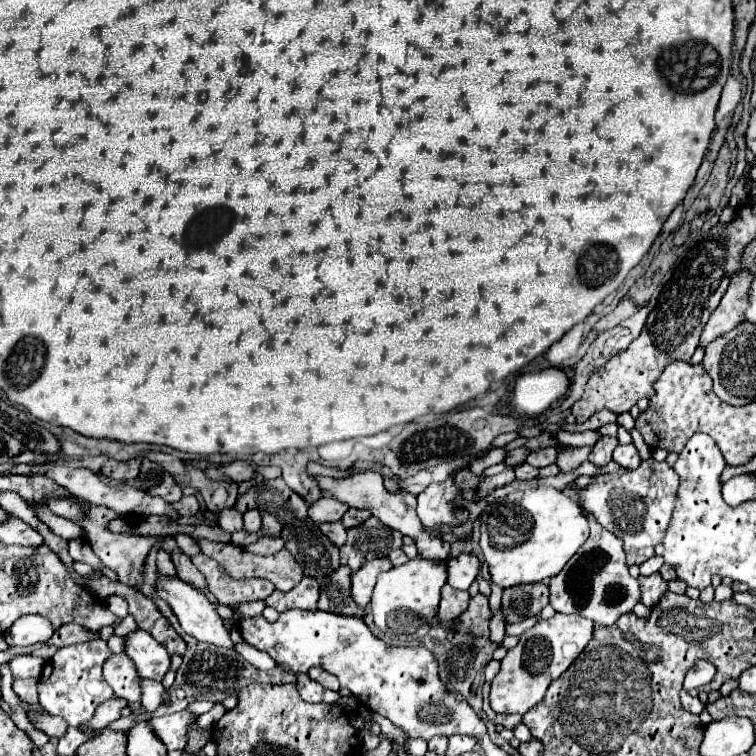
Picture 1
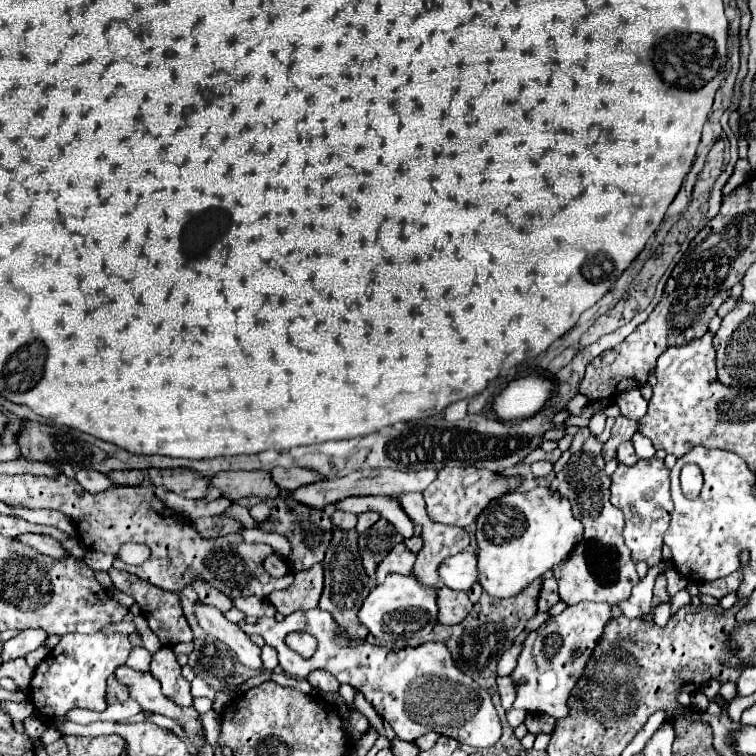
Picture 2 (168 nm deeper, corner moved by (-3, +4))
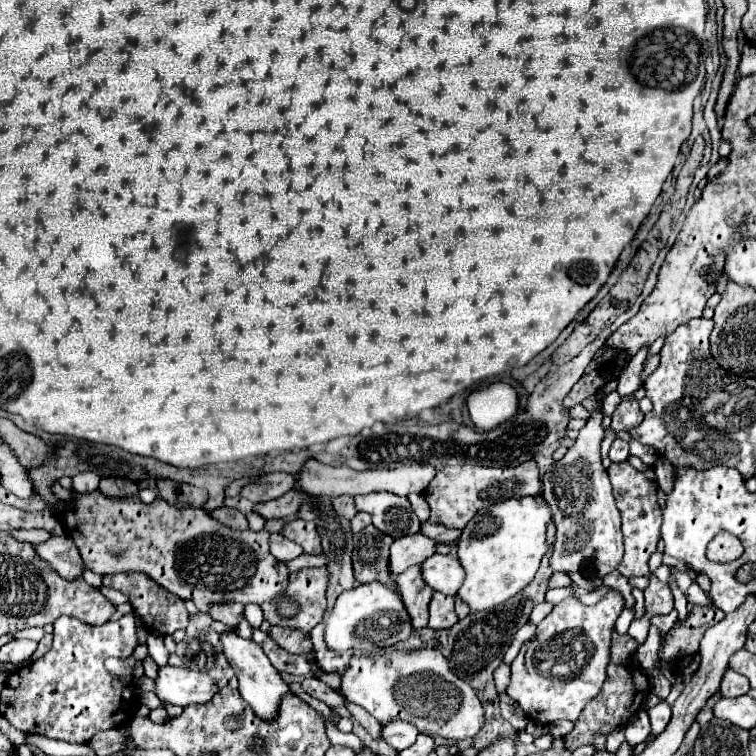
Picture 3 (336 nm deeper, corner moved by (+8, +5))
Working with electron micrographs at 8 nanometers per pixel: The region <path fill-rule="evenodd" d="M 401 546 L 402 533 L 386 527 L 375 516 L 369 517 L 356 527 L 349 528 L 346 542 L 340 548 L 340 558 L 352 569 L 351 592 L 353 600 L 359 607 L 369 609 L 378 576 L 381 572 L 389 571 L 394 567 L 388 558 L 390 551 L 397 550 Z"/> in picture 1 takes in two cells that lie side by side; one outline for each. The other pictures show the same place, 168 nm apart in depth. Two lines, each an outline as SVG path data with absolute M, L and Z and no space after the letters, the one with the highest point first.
M371 516L360 525L349 528L346 542L340 548L340 558L355 573L368 561L388 557L390 551L401 546L402 533L386 527Z
M380 557L380 559L368 561L359 571L352 573L351 592L353 600L359 607L369 609L378 576L393 567L388 557Z

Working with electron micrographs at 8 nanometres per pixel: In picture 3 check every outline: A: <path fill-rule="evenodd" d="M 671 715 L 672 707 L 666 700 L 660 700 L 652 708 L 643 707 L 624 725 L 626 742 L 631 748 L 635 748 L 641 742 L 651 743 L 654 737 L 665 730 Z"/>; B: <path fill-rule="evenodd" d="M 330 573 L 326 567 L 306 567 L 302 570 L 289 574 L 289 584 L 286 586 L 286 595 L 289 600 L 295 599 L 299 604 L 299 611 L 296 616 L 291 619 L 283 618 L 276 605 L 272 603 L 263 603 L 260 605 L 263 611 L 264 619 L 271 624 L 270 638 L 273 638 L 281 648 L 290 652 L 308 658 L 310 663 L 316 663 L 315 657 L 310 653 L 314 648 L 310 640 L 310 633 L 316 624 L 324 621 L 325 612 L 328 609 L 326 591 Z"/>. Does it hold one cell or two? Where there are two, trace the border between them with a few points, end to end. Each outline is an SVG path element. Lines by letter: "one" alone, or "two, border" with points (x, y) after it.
A: two, border (646, 709), (650, 727), (650, 735), (647, 741)
B: two, border (271, 627), (273, 625), (280, 625), (299, 629), (309, 638)

